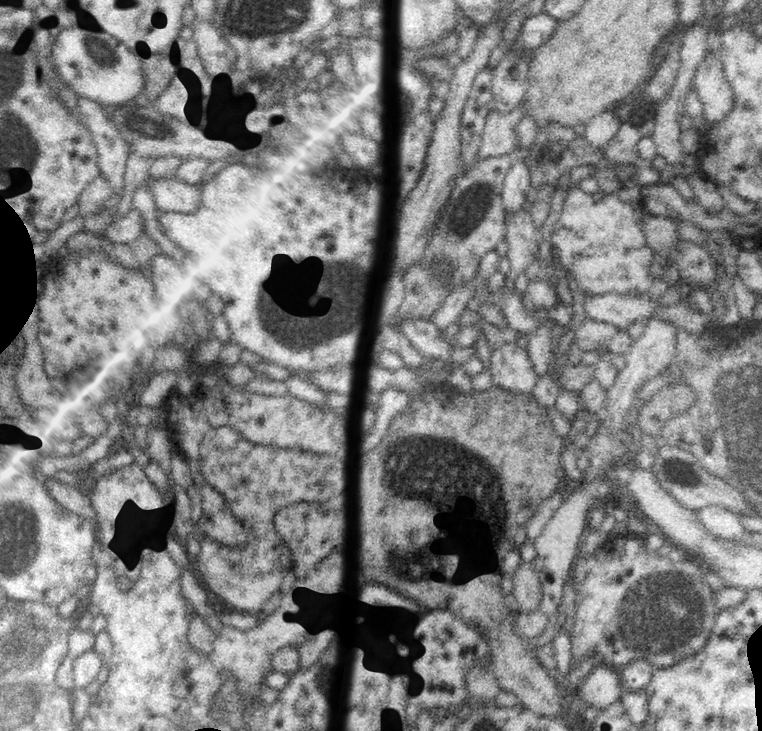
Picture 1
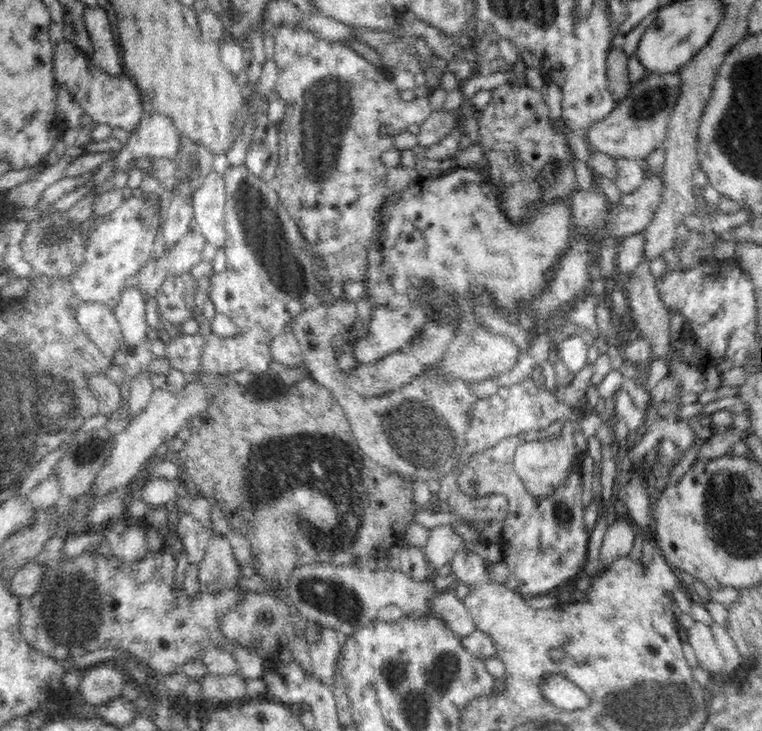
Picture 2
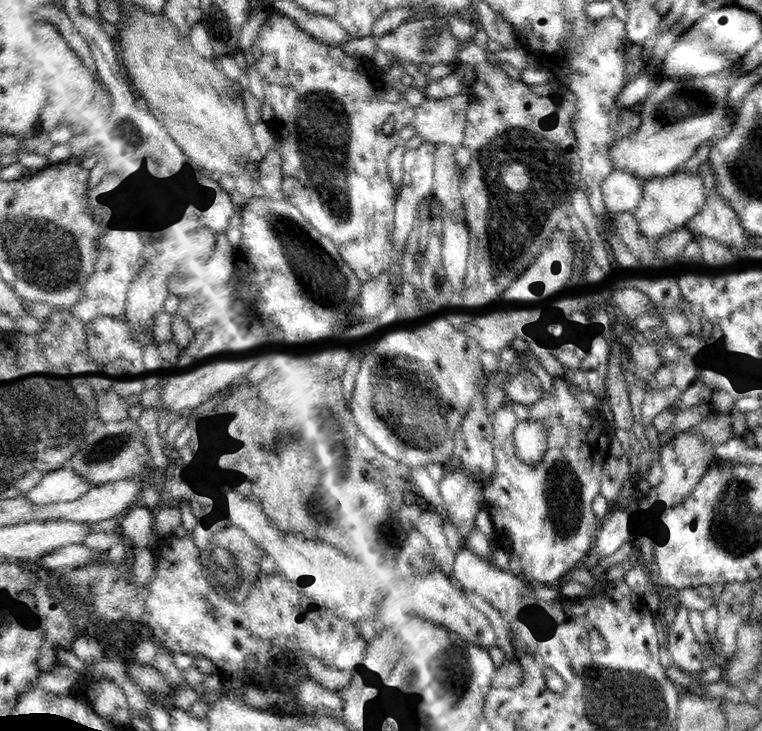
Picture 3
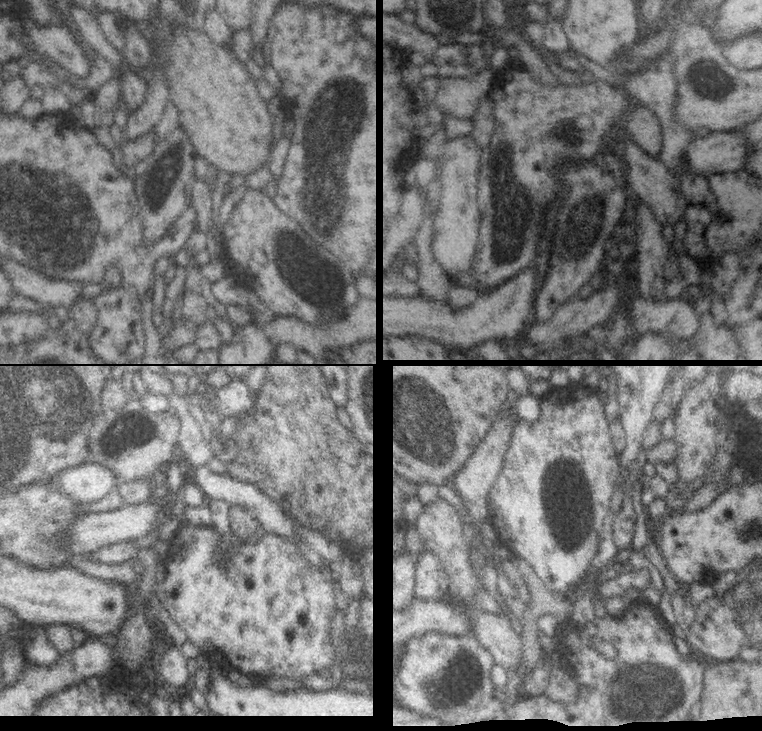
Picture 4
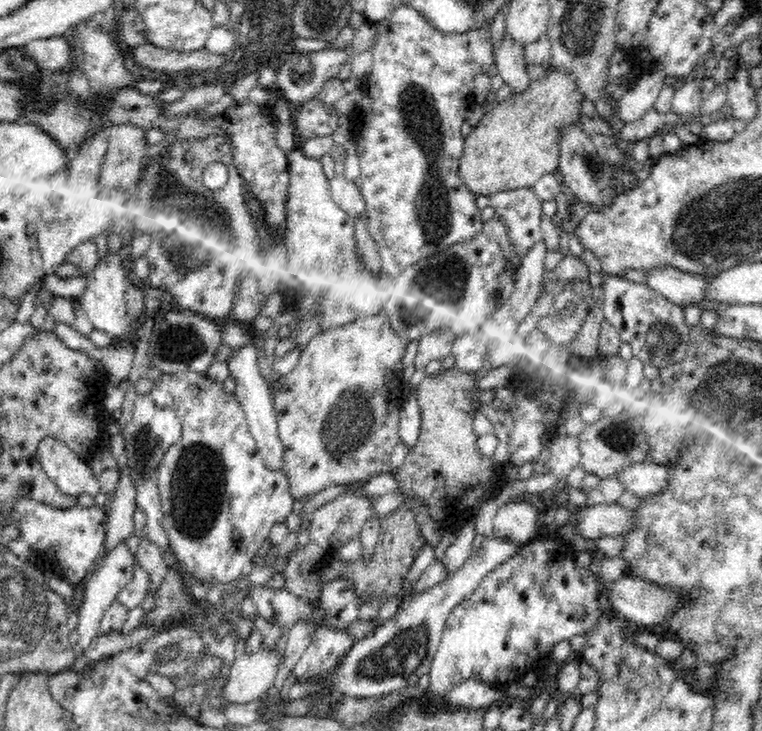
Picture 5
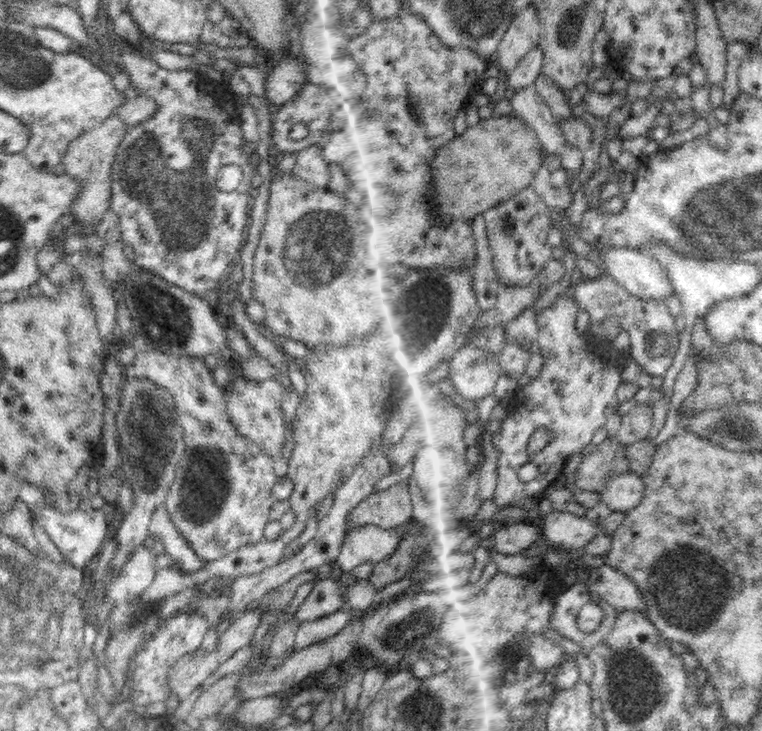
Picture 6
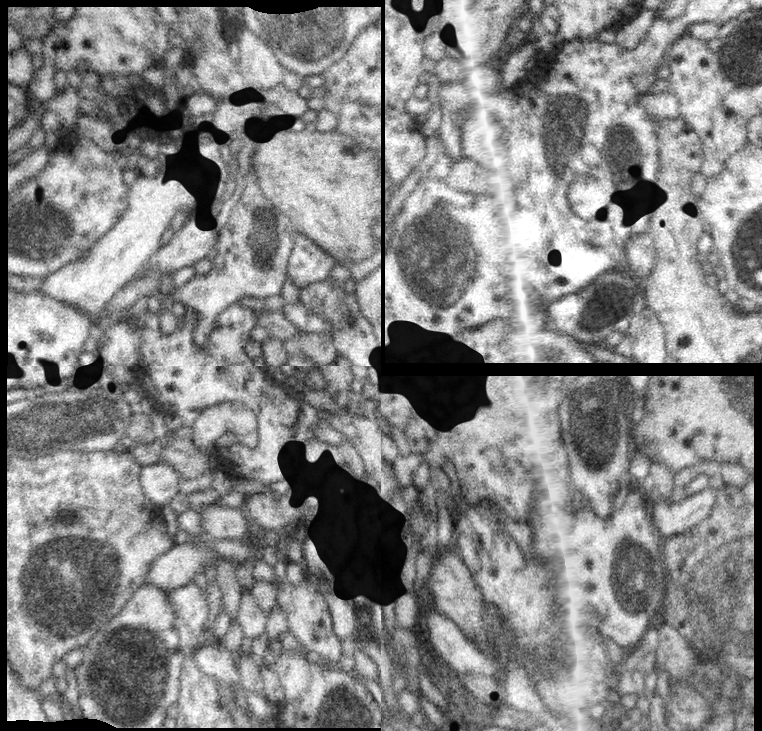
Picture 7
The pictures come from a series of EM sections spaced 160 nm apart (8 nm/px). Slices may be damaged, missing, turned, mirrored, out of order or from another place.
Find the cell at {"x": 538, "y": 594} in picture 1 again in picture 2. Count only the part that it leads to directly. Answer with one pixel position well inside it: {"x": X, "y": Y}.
{"x": 219, "y": 572}

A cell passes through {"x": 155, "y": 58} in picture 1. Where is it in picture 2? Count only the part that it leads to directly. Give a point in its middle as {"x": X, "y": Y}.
{"x": 618, "y": 81}

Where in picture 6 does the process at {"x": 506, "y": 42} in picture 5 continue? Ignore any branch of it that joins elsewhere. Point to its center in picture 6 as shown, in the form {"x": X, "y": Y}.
{"x": 527, "y": 106}

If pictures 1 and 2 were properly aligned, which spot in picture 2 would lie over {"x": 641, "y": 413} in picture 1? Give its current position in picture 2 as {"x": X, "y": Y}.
{"x": 108, "y": 398}

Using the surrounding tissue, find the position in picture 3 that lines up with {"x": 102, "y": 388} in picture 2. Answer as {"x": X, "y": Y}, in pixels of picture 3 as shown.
{"x": 100, "y": 399}

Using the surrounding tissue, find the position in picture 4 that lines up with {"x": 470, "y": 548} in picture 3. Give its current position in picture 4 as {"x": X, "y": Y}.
{"x": 477, "y": 555}

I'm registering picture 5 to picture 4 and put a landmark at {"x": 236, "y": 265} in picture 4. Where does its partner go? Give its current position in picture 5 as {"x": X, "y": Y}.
{"x": 517, "y": 275}

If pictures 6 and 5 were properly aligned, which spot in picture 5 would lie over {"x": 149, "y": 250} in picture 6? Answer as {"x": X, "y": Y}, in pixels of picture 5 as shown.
{"x": 164, "y": 267}

